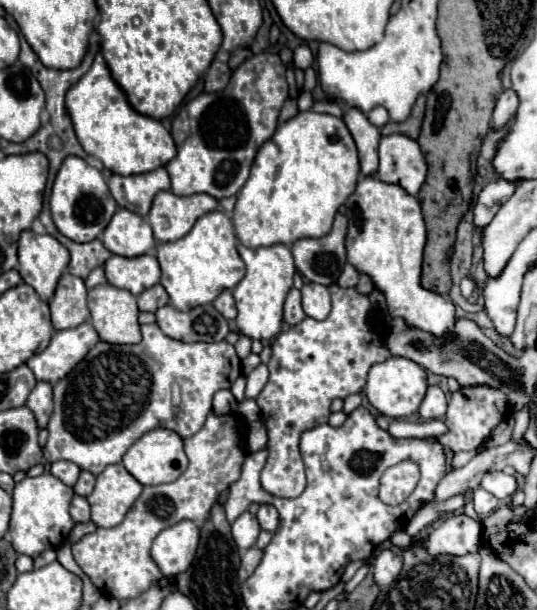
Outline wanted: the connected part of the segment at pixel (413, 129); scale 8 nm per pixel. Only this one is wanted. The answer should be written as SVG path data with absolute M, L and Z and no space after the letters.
M420 96L420 98L416 100L414 108L412 108L410 118L408 118L406 122L398 122L398 124L396 124L396 122L388 122L388 124L384 124L384 126L380 128L382 136L388 136L388 134L404 134L404 136L416 140L418 134L420 134L422 120L424 120L424 104L426 104L426 98Z

